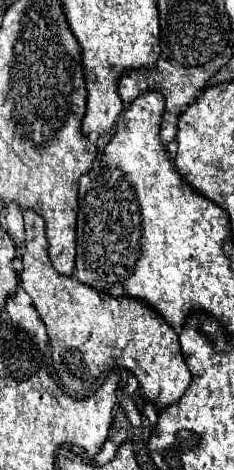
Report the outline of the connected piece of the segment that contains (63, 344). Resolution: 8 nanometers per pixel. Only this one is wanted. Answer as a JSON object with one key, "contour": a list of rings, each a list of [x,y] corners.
{"contour":[[[24,212],[26,246],[22,254],[24,270],[20,274],[22,288],[32,298],[42,322],[46,324],[52,346],[52,378],[72,396],[88,396],[88,376],[92,382],[102,372],[124,368],[132,372],[140,382],[140,400],[164,410],[178,404],[178,398],[190,386],[190,370],[184,364],[178,334],[166,328],[150,308],[134,300],[114,300],[112,296],[100,296],[92,288],[78,284],[74,276],[58,274],[48,258],[48,244],[44,232],[44,220],[34,212]]]}

